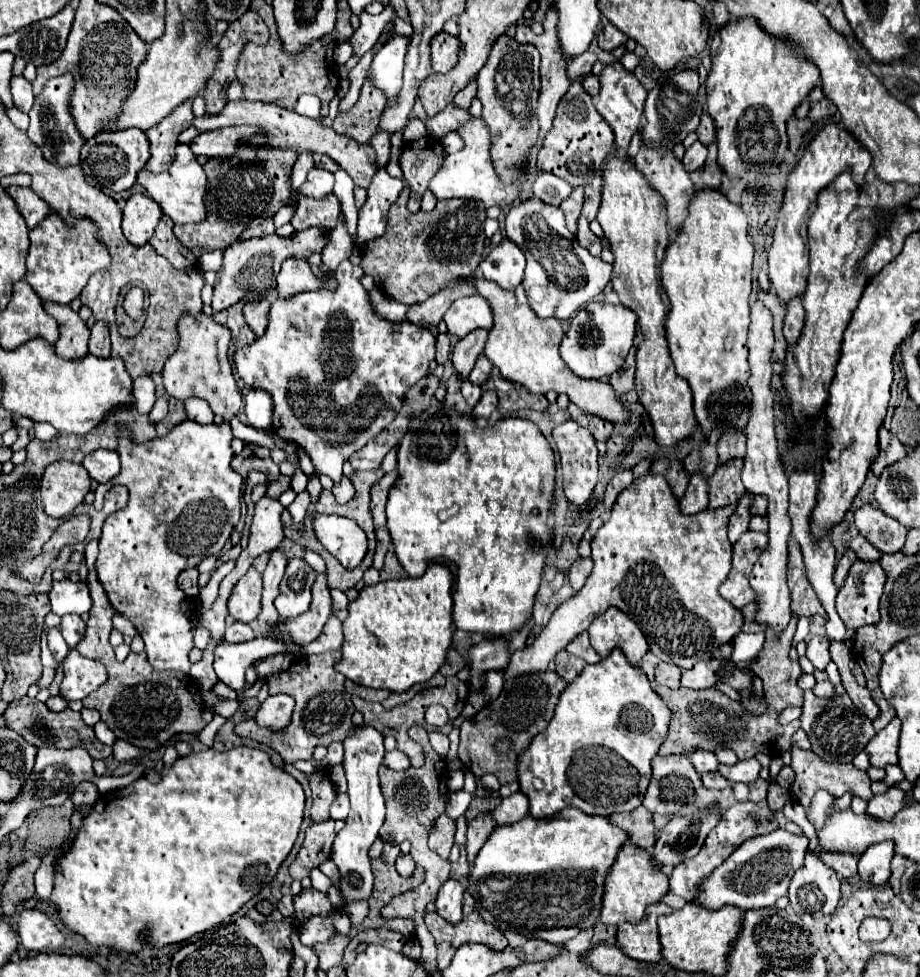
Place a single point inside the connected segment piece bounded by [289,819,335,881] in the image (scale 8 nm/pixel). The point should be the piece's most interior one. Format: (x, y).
(319, 837)

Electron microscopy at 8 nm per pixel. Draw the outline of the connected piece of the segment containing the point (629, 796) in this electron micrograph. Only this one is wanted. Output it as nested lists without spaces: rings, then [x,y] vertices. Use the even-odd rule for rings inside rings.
[[[615,649],[599,665],[587,665],[583,673],[569,683],[561,693],[555,715],[543,735],[537,735],[531,745],[517,757],[519,789],[529,799],[529,815],[535,819],[549,819],[563,807],[577,807],[589,815],[611,815],[619,811],[633,811],[641,805],[651,779],[651,759],[665,741],[669,727],[669,707],[651,689],[649,679],[641,669],[627,663],[625,655]],[[539,777],[543,789],[537,791],[531,781]]]

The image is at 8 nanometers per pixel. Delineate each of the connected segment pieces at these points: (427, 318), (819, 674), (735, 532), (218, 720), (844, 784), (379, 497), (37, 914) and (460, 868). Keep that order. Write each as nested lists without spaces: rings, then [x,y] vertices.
[[[447,287],[439,293],[435,293],[433,297],[429,297],[427,301],[411,305],[407,311],[407,321],[415,323],[423,329],[429,329],[431,325],[439,325],[443,319],[443,313],[449,309],[449,305],[455,301],[455,297],[457,297],[457,291],[453,287]]]
[[[813,671],[813,675],[815,675],[815,687],[813,687],[813,693],[817,695],[817,697],[833,697],[833,693],[835,693],[835,689],[833,689],[833,685],[831,685],[831,681],[827,679],[827,673],[825,671]]]
[[[743,495],[741,501],[737,503],[735,513],[729,519],[729,541],[731,543],[735,543],[739,539],[739,535],[749,529],[749,519],[751,519],[749,503],[751,503],[751,495]]]
[[[213,713],[214,717],[213,720],[206,725],[206,727],[193,735],[195,735],[201,743],[206,745],[207,747],[211,748],[214,743],[214,738],[217,734],[217,731],[225,724],[226,720]]]
[[[799,747],[791,749],[791,769],[795,773],[793,785],[791,785],[791,797],[795,803],[799,803],[801,807],[809,807],[813,795],[823,789],[829,791],[833,797],[841,797],[843,793],[851,793],[855,797],[861,799],[871,799],[871,779],[865,771],[859,771],[852,763],[825,763],[821,759],[817,759],[817,755],[813,755],[813,751],[803,751]]]
[[[389,471],[385,473],[373,487],[371,487],[371,511],[373,511],[373,519],[375,525],[385,525],[385,503],[387,503],[387,493],[393,487],[393,483],[397,481],[399,471]]]
[[[37,909],[21,911],[17,919],[17,933],[21,945],[27,951],[37,951],[37,953],[57,951],[65,941],[65,935],[57,929],[55,921]]]
[[[461,847],[461,857],[459,857],[459,861],[451,863],[451,873],[449,873],[449,877],[451,877],[451,879],[463,879],[463,877],[467,877],[467,875],[469,875],[469,865],[467,865],[467,857],[465,857],[465,849]]]

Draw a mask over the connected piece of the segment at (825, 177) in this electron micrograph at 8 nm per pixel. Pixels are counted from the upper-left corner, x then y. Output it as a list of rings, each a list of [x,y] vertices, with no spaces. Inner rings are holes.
[[[831,123],[831,125],[825,125],[817,133],[817,137],[807,145],[805,155],[789,171],[785,201],[779,211],[779,221],[775,227],[773,245],[769,249],[769,279],[775,289],[775,295],[779,297],[779,301],[783,305],[795,297],[803,297],[805,287],[807,287],[809,249],[807,249],[805,225],[817,207],[817,195],[825,187],[829,187],[835,181],[835,177],[839,173],[843,173],[847,167],[853,169],[853,181],[857,187],[861,187],[865,173],[871,167],[871,155],[867,149],[861,147],[861,143],[855,141],[855,137],[849,131]]]

